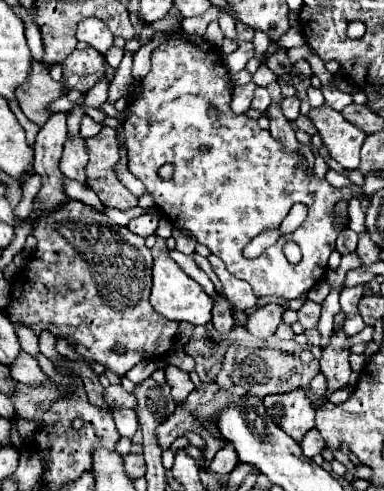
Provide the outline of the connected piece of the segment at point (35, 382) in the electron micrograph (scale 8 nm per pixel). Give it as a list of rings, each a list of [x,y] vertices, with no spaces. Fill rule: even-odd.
[[[22,352],[16,358],[16,362],[12,364],[10,372],[12,372],[14,380],[18,380],[22,384],[28,384],[28,386],[40,386],[40,384],[48,382],[48,376],[40,370],[38,362],[30,354],[26,354],[26,352]]]

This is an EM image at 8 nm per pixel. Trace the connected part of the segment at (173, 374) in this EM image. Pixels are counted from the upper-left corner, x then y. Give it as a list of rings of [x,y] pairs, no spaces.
[[[168,366],[166,368],[166,382],[172,388],[172,398],[176,404],[184,404],[188,394],[194,390],[192,380],[188,378],[188,372],[176,368],[176,366]]]

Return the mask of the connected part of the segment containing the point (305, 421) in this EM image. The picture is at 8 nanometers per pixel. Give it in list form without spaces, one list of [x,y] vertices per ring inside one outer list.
[[[292,390],[286,394],[274,394],[264,398],[264,406],[268,410],[268,416],[296,442],[304,438],[308,430],[312,430],[314,424],[314,408],[310,398],[306,396],[306,390]]]

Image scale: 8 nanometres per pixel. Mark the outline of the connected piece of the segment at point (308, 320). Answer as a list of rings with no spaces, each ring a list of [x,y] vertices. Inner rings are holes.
[[[308,300],[300,310],[298,310],[298,318],[300,318],[300,324],[304,330],[310,330],[318,324],[320,320],[320,310],[318,310],[318,304]]]

